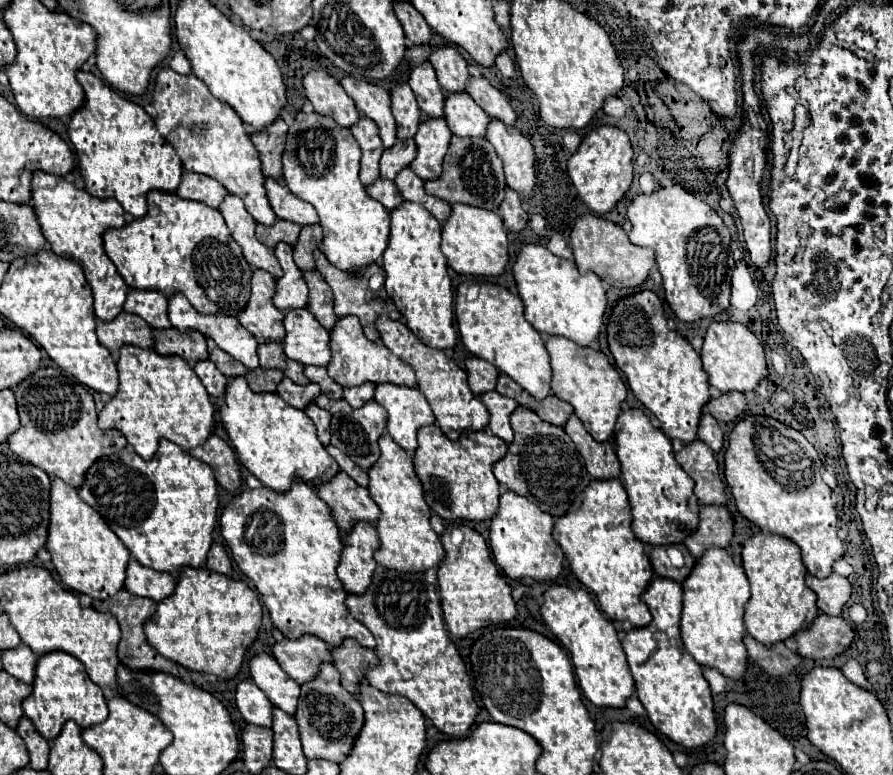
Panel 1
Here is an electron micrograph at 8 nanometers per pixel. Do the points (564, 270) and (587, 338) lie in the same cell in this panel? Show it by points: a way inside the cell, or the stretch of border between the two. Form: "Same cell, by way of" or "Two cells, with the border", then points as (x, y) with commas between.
Same cell, by way of (580, 315), (583, 328)

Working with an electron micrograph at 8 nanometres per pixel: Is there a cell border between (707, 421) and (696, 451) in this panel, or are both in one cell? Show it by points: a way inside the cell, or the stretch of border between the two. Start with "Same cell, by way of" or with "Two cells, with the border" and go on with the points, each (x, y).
Two cells, with the border (697, 439), (703, 440), (703, 442), (707, 444), (707, 446), (709, 446), (709, 448), (711, 448), (711, 450), (713, 450), (713, 452), (716, 454)

